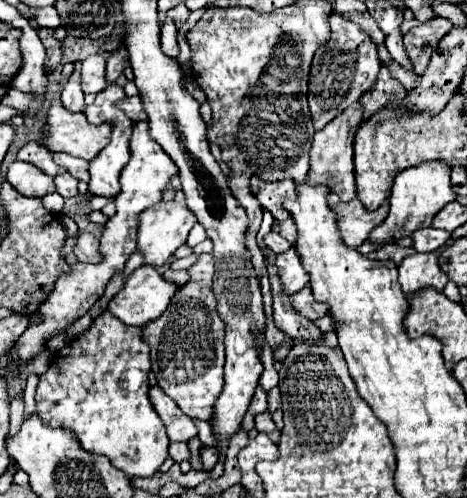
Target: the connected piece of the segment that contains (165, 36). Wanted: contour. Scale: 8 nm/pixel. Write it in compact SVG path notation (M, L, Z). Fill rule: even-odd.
M165 20L165 24L161 26L161 50L163 54L167 54L169 58L177 58L179 56L179 44L177 44L177 28L171 20Z

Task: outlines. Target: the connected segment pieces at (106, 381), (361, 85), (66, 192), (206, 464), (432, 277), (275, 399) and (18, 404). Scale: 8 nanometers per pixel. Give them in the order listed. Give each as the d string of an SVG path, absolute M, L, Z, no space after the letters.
M107 310L39 376L37 414L53 428L71 430L83 450L107 456L127 476L153 476L167 458L169 438L147 398L149 370L149 346L141 338L141 328L119 322Z
M331 14L329 24L331 24L331 38L323 54L315 52L309 74L307 98L309 98L309 110L315 130L321 130L321 126L343 114L343 110L347 110L347 106L357 102L365 92L371 92L371 88L375 86L377 72L381 68L375 44L357 24L345 20L339 14Z
M59 174L55 176L55 186L57 186L57 192L63 196L63 198L73 198L77 196L77 180L71 176L71 174Z
M203 446L203 448L201 448L201 462L203 462L203 470L205 470L205 472L209 472L209 470L217 464L219 456L221 456L221 452L219 452L217 448L207 448L207 446Z
M415 254L401 262L399 266L399 282L407 296L423 290L423 288L439 288L443 292L449 282L447 274L441 272L437 264L437 254Z
M278 386L271 388L267 394L267 404L269 404L269 412L277 424L277 428L283 428L283 412L281 412L281 392Z
M15 398L11 402L11 430L9 430L9 434L15 434L15 430L19 430L21 424L23 424L23 400Z

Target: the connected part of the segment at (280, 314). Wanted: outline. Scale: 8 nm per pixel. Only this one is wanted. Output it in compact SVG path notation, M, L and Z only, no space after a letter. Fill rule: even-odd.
M273 290L273 320L277 324L277 328L291 336L297 344L305 342L305 344L315 344L323 338L321 330L307 318L303 318L301 314L297 314L291 308L289 296L283 294L283 290Z

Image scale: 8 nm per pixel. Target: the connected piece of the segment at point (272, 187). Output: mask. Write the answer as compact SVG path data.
M259 176L251 178L251 192L253 196L261 202L261 206L265 210L269 210L273 214L275 220L285 220L289 218L285 206L283 206L283 198L291 198L291 194L295 194L295 182L293 180L281 180L281 182L265 182Z

